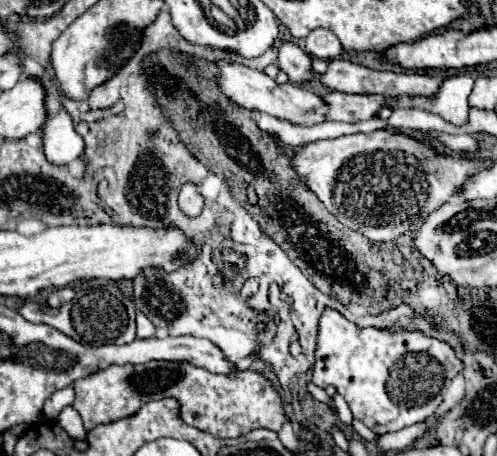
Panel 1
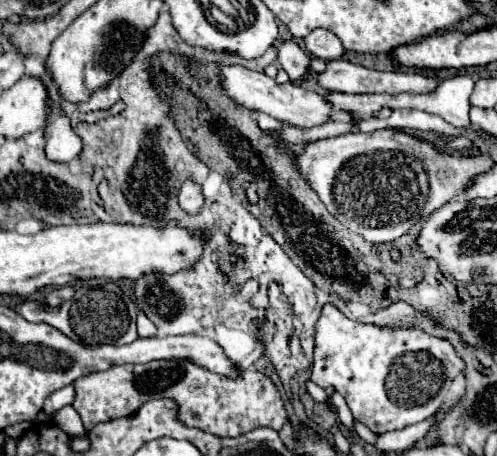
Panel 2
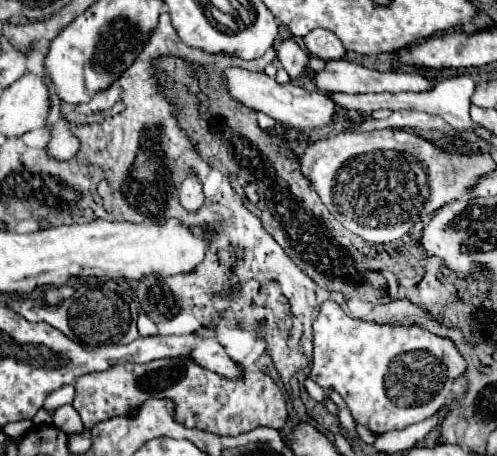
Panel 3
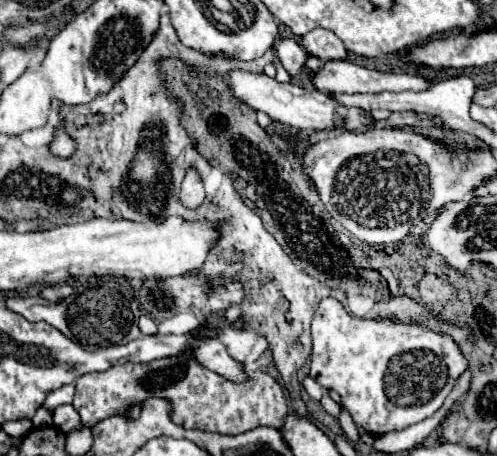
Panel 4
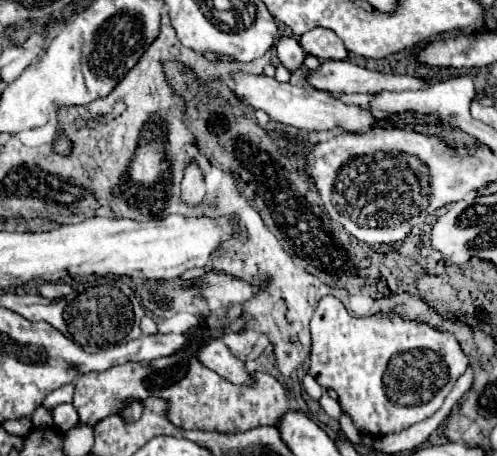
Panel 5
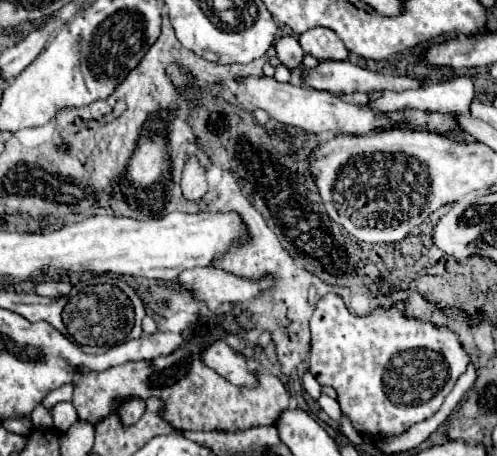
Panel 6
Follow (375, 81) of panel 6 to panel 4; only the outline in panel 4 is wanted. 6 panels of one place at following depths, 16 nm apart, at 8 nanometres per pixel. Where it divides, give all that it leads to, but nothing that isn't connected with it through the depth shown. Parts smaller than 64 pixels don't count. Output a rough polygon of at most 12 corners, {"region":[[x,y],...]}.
{"region":[[328,60],[310,82],[328,94],[424,90],[414,74]]}

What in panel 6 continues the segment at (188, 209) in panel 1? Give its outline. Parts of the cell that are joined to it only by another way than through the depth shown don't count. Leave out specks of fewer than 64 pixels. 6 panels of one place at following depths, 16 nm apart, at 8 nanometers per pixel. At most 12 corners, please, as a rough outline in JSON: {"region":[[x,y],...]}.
{"region":[[198,156],[182,170],[182,194],[198,202],[206,192],[206,170]]}

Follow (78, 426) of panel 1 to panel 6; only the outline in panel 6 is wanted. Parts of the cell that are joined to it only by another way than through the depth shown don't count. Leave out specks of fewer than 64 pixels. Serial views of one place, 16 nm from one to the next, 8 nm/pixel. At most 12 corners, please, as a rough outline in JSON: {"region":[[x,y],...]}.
{"region":[[60,402],[50,412],[54,428],[66,432],[78,420],[70,402]]}

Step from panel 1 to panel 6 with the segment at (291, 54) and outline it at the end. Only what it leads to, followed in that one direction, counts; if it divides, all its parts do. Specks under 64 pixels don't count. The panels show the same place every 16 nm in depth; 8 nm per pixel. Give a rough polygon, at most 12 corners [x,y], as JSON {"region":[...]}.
{"region":[[294,36],[278,38],[278,60],[286,68],[300,66],[304,52]]}

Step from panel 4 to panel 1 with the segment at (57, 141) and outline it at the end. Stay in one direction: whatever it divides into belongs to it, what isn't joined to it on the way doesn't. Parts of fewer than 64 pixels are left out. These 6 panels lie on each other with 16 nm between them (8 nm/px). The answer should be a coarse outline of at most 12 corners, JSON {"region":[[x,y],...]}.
{"region":[[46,86],[48,120],[44,154],[54,164],[70,164],[84,152],[60,96]]}

